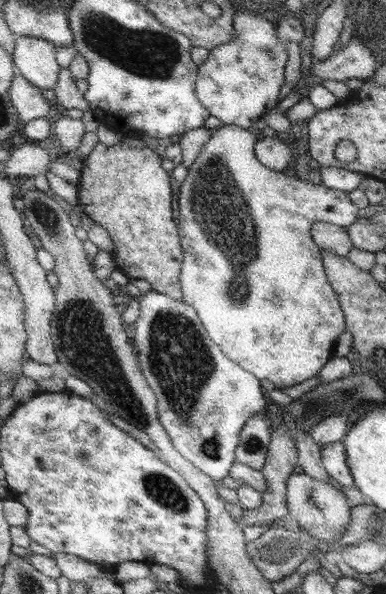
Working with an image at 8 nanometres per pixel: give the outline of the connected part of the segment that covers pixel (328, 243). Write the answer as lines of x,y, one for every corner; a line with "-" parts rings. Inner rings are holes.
319,221
311,229
312,240
319,250
323,249
338,257
347,257
347,253
353,248
346,227

